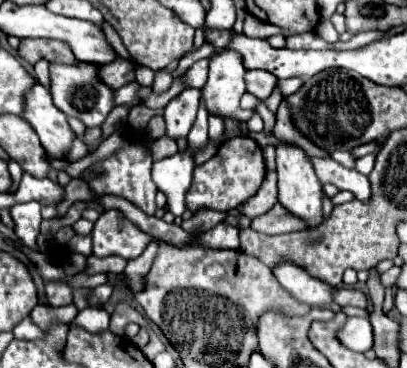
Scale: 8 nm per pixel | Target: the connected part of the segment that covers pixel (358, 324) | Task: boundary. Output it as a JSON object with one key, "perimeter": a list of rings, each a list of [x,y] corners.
{"perimeter":[[[349,318],[345,326],[339,330],[339,340],[355,350],[355,352],[367,352],[373,348],[373,330],[369,320],[365,318]]]}

